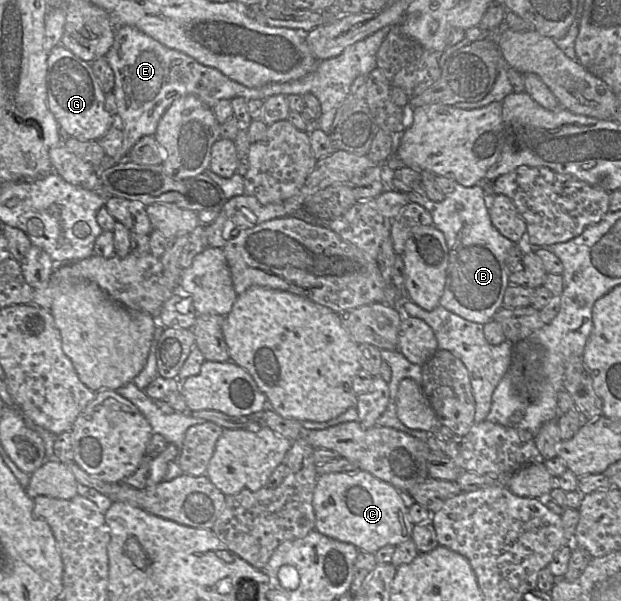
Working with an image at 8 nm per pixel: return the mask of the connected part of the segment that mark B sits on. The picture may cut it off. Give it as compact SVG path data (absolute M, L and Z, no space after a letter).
M457 183L454 191L441 202L434 202L412 191L407 196L410 202L422 206L431 214L433 226L443 233L447 243L448 267L439 306L483 325L493 320L495 313L503 307L504 294L510 285L506 258L515 243L493 226L482 186L464 187Z

